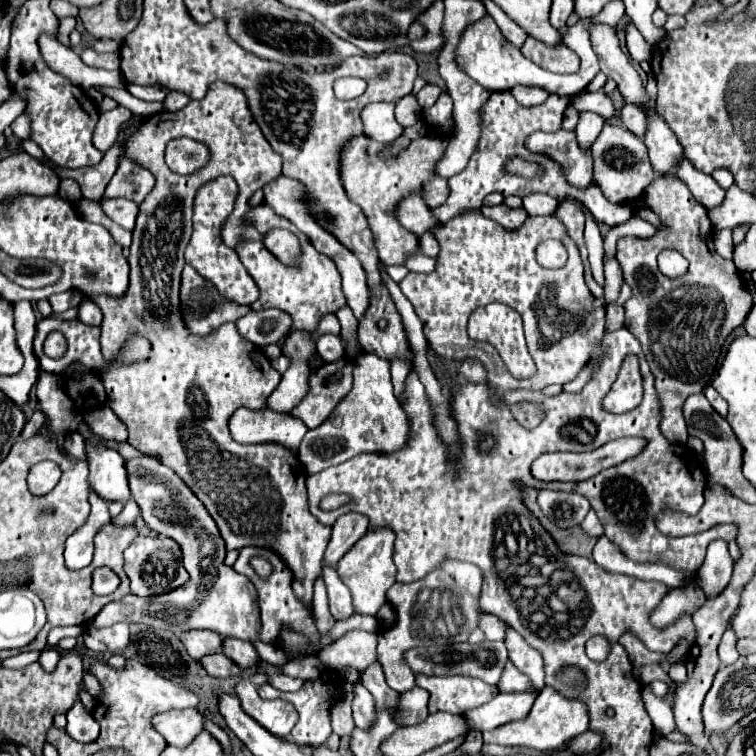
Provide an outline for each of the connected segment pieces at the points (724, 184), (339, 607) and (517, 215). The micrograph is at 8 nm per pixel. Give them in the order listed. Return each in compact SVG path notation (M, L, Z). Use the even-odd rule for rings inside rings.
M715 170L711 176L715 178L715 182L717 182L723 190L727 190L727 188L733 184L733 174L731 174L729 170Z
M323 566L323 578L327 584L327 592L329 592L329 608L331 608L331 614L335 616L335 620L345 620L345 618L353 616L355 608L353 608L351 592L341 582L337 572L329 566Z
M499 204L499 206L483 206L483 216L491 218L491 220L497 220L506 229L514 230L521 227L525 222L527 212L523 207L515 209L509 208L505 204Z

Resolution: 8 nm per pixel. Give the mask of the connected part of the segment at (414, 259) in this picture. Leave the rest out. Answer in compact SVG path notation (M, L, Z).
M417 254L417 256L411 256L405 266L411 270L411 272L423 272L423 274L429 274L435 270L435 264L437 264L437 258L429 258L425 254Z

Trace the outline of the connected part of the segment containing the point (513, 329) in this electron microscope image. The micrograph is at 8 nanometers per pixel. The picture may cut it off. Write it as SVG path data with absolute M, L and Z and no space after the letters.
M489 304L483 308L477 308L471 318L469 318L469 336L477 342L489 342L497 348L499 356L503 358L507 370L515 376L515 378L529 378L535 372L535 364L527 352L525 346L525 336L523 336L523 324L521 324L521 316L517 316L517 312L509 306L503 304Z

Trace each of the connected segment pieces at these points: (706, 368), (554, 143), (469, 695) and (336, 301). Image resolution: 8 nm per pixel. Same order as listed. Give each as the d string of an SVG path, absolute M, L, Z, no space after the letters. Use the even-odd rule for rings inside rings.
M659 176L647 190L645 190L645 204L659 214L659 218L663 220L663 224L667 226L667 230L659 230L657 236L653 238L621 238L619 240L619 248L617 248L617 260L621 262L623 268L623 276L625 282L631 286L633 296L631 300L627 300L625 304L625 328L629 332L635 334L635 338L641 342L643 352L649 360L649 366L653 368L655 374L655 388L661 396L661 432L665 438L669 438L673 444L685 444L689 435L685 418L683 418L683 402L687 400L687 396L703 392L703 388L707 386L707 382L711 380L721 348L727 340L727 336L743 326L747 312L749 312L749 292L743 288L743 280L739 270L735 268L735 264L731 260L721 258L719 254L715 254L713 250L713 236L711 236L711 222L707 216L707 208L703 204L699 204L691 190L675 176ZM661 250L677 250L679 254L683 254L683 258L687 258L689 268L685 276L679 278L667 278L659 272L657 268L657 254Z
M533 132L531 136L525 138L525 148L529 152L535 152L535 154L545 154L549 156L553 162L557 162L563 170L563 176L565 180L575 186L575 188L585 188L591 184L593 180L593 162L591 162L591 154L589 152L583 152L577 144L577 138L575 138L575 132Z
M415 676L415 684L429 692L429 714L451 712L463 716L467 710L492 700L499 692L496 686L467 676Z
M259 204L259 206L251 208L249 210L249 218L253 220L253 224L257 226L257 230L261 234L267 234L273 228L285 228L285 230L291 230L301 240L301 246L303 246L303 256L299 258L299 266L283 266L265 248L265 244L261 240L257 240L257 242L243 242L243 244L237 246L237 254L239 254L241 262L245 264L247 272L253 276L253 280L257 282L257 286L261 290L259 298L251 304L251 308L253 310L279 308L279 310L287 312L293 318L293 326L291 326L287 336L291 336L297 330L309 332L311 336L317 336L317 326L319 326L321 316L335 314L339 308L343 308L347 304L345 296L343 296L343 290L341 290L341 276L337 272L335 262L331 258L327 258L325 254L317 252L313 248L313 244L309 242L309 238L297 226L291 224L289 220L273 216L273 210L267 204Z

